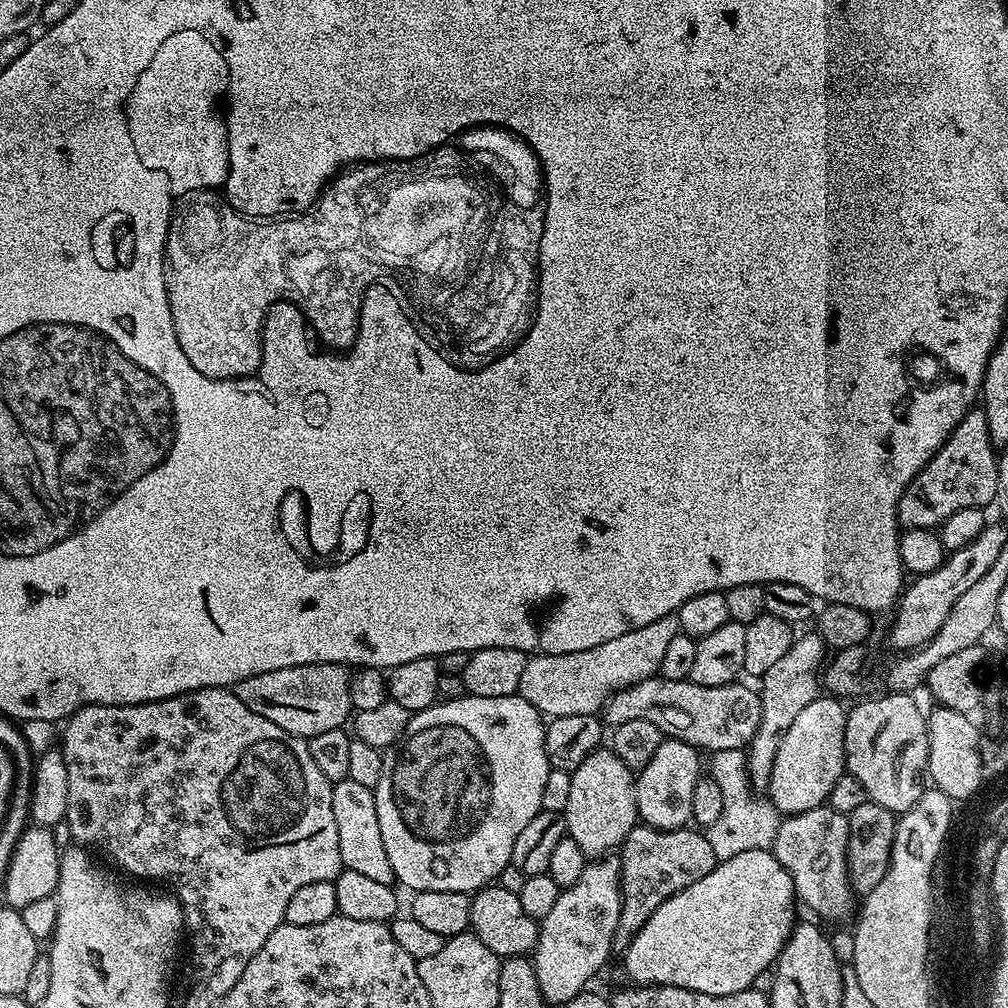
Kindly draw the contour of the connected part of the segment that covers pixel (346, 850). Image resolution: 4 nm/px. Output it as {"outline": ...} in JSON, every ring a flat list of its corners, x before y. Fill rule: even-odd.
{"outline":[[363,779,337,780,332,785,332,805,334,822,338,822,341,865,355,870,357,874,362,874,373,882,392,884,396,880,396,875,390,866,390,858,386,858,386,846,382,846,382,830,378,826,375,791,369,788]]}

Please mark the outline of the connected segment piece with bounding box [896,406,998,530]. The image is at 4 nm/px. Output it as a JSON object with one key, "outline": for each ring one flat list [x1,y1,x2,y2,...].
{"outline":[[973,407,958,422,958,426,944,440,941,448,922,466,922,470,906,486,902,498,896,507,897,521,904,528,931,528,939,529,941,524,950,518,950,514,958,514,958,510,967,508,987,509,995,501,995,490,998,485,998,452,990,438,986,426,986,414,983,407]]}

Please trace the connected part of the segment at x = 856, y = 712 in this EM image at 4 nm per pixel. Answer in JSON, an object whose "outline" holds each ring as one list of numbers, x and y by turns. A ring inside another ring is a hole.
{"outline":[[888,692,873,700,861,699,847,709,848,721,844,731,844,762,847,775,858,778,864,787,864,795,878,806,886,806,894,814,909,812,918,802,926,787,928,771,928,718,925,709,916,705,916,696,906,692]]}

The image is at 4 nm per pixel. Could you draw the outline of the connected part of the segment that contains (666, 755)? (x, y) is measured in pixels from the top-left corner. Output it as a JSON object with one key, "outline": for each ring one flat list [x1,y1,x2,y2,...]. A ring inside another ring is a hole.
{"outline":[[665,738,654,750,654,758,636,776,636,815,643,823,669,832,685,827,692,820,694,786,702,775,700,756,701,749,671,738]]}

